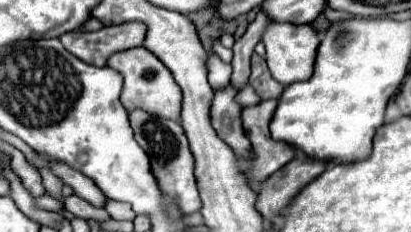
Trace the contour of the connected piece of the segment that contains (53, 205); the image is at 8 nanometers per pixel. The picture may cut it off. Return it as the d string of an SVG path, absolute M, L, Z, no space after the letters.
M43 193L43 195L37 199L37 205L39 205L39 207L45 207L47 211L63 211L64 209L62 202L53 199L49 193Z

